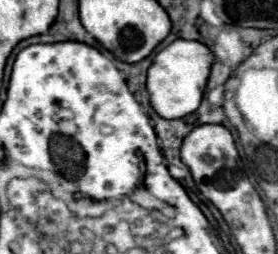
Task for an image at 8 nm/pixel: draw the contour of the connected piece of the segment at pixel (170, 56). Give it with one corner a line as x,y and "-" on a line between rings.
175,40
167,48
163,48
155,58
147,72
147,90
151,96
151,106
165,120
183,118
195,112
203,100
203,92
207,86
209,70
213,64
213,52
195,40

